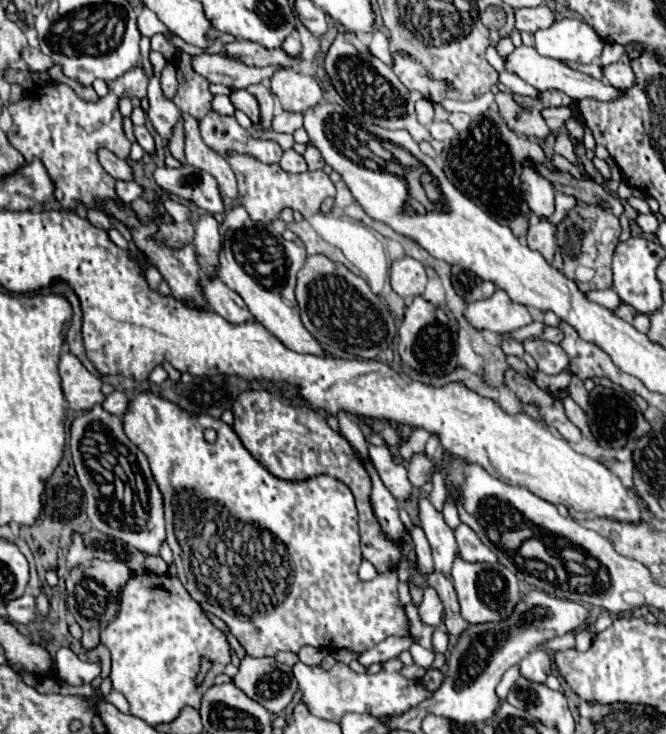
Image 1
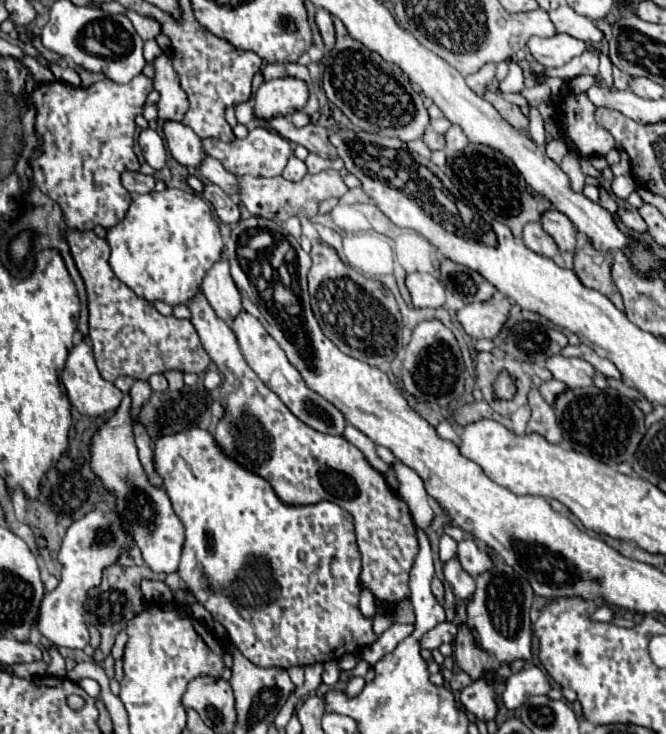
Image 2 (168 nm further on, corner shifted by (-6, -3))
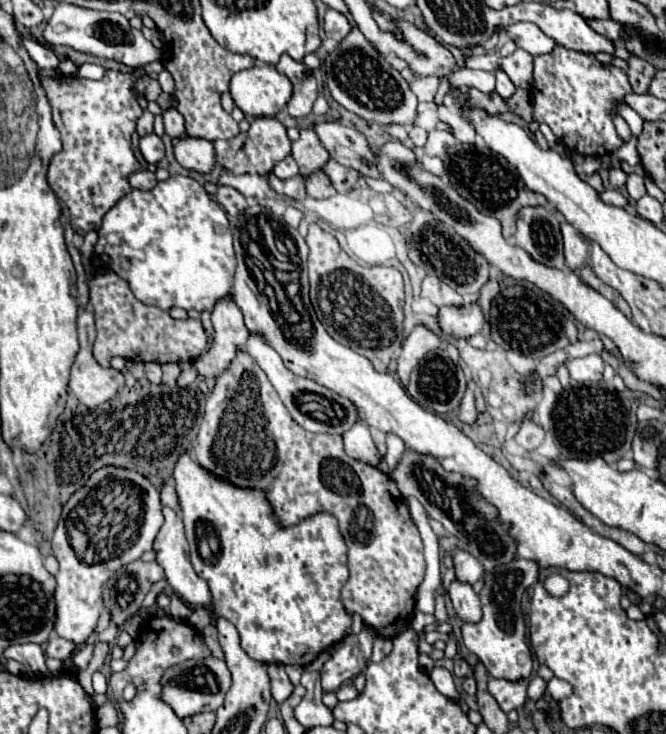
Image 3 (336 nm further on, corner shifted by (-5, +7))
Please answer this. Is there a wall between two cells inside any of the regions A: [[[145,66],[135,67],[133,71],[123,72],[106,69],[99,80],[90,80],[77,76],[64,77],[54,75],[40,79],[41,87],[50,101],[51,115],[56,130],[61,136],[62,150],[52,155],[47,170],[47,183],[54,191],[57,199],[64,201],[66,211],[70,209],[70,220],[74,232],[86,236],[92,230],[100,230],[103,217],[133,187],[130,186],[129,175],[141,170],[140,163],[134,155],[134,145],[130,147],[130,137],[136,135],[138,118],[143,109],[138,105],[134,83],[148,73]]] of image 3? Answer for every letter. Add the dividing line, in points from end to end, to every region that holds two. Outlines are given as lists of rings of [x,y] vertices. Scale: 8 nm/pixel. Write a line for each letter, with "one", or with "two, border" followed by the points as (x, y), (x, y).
A: one

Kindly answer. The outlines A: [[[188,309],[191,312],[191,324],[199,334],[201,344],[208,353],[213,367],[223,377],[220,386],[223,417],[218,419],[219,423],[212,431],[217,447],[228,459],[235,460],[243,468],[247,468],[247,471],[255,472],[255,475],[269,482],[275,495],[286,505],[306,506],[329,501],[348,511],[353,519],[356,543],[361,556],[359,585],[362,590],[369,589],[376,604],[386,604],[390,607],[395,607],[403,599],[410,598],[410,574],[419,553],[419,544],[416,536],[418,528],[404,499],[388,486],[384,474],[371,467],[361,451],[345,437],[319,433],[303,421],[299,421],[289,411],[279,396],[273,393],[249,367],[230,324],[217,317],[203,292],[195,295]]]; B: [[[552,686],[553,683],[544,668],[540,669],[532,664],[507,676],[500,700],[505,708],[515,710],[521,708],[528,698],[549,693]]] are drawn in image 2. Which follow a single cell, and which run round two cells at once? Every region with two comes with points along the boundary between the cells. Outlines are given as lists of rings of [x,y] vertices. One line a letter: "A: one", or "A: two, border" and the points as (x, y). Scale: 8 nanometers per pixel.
A: one
B: one

